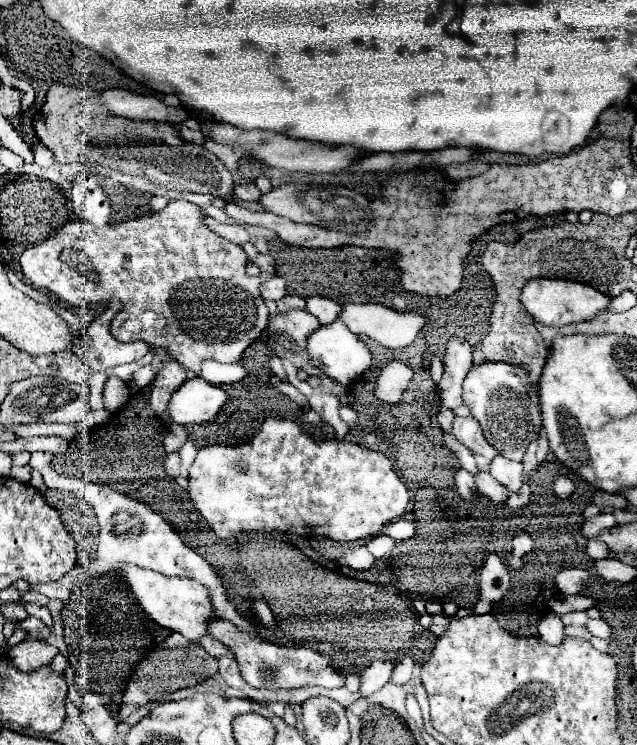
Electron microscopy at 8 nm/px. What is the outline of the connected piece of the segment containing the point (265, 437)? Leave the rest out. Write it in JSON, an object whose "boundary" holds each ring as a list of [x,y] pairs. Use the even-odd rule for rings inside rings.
{"boundary":[[[266,418],[262,430],[240,446],[204,446],[192,464],[192,494],[196,510],[206,518],[218,538],[232,538],[238,532],[296,532],[296,535],[328,536],[336,542],[364,540],[380,534],[408,508],[408,488],[394,470],[392,460],[368,448],[340,440],[314,440],[300,424],[280,418]]]}

